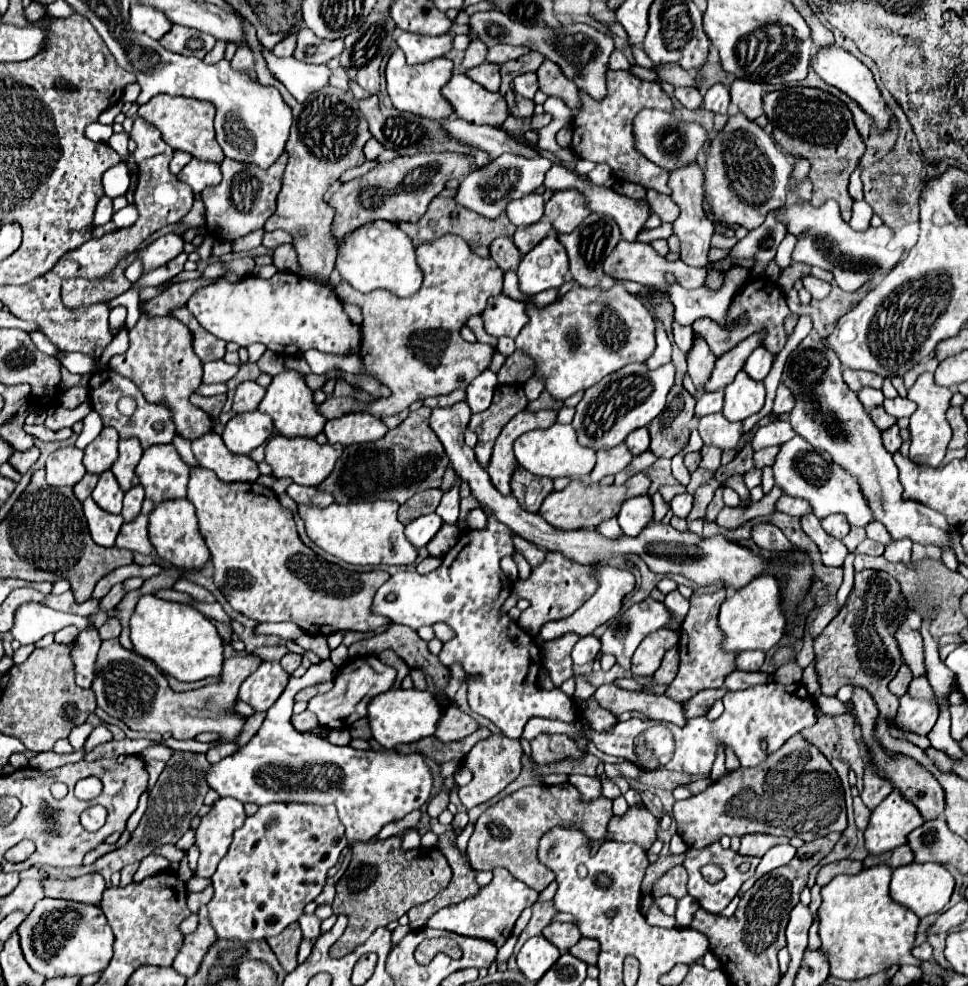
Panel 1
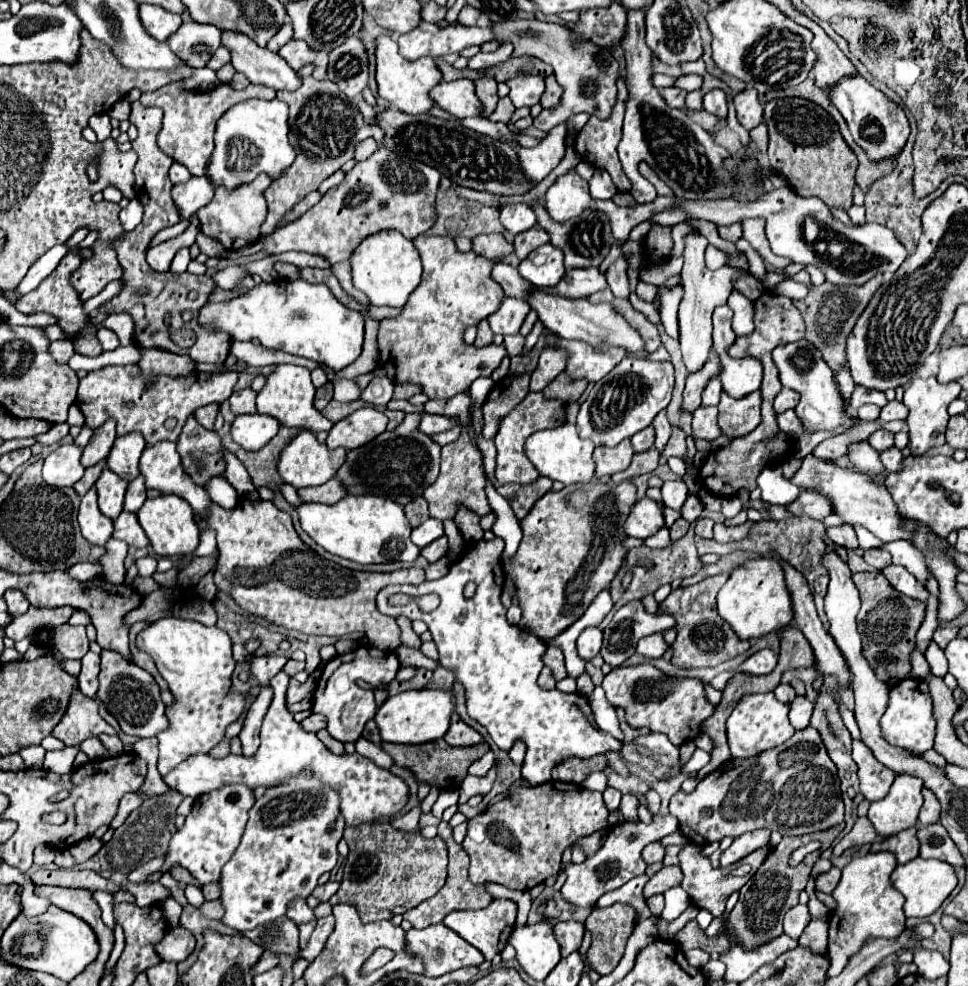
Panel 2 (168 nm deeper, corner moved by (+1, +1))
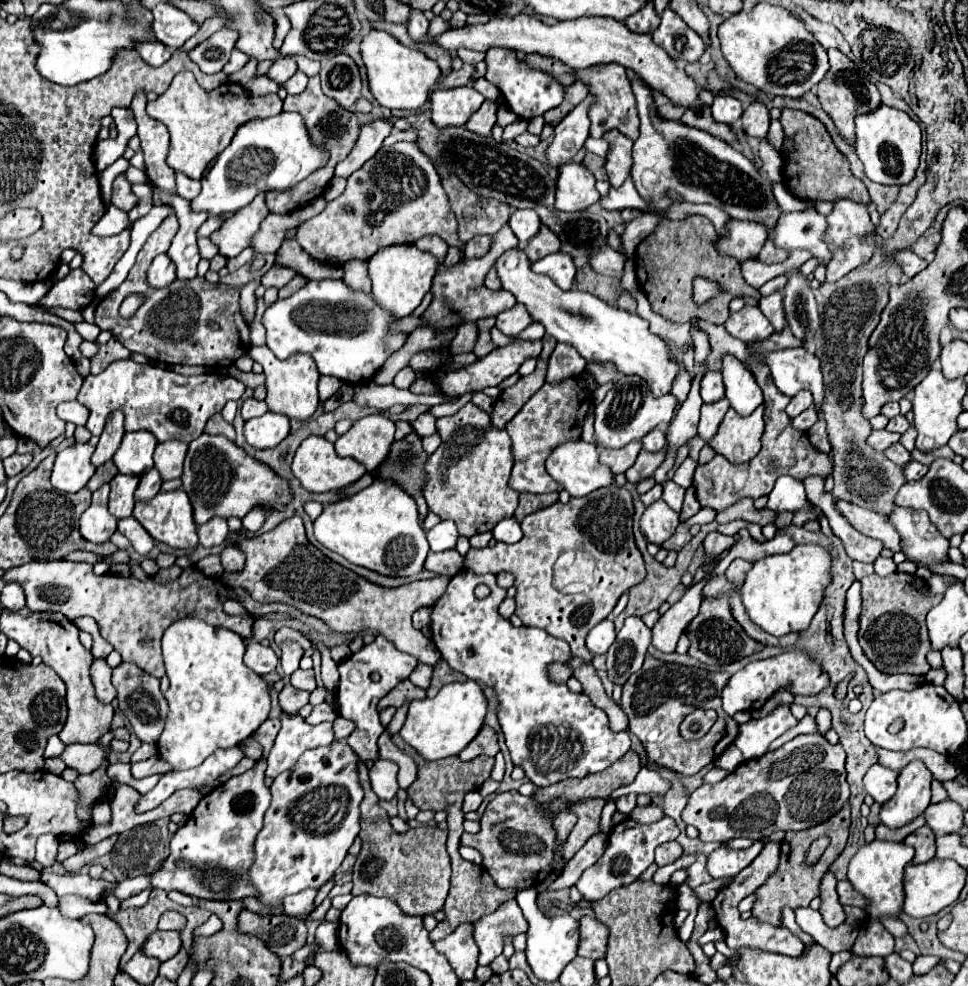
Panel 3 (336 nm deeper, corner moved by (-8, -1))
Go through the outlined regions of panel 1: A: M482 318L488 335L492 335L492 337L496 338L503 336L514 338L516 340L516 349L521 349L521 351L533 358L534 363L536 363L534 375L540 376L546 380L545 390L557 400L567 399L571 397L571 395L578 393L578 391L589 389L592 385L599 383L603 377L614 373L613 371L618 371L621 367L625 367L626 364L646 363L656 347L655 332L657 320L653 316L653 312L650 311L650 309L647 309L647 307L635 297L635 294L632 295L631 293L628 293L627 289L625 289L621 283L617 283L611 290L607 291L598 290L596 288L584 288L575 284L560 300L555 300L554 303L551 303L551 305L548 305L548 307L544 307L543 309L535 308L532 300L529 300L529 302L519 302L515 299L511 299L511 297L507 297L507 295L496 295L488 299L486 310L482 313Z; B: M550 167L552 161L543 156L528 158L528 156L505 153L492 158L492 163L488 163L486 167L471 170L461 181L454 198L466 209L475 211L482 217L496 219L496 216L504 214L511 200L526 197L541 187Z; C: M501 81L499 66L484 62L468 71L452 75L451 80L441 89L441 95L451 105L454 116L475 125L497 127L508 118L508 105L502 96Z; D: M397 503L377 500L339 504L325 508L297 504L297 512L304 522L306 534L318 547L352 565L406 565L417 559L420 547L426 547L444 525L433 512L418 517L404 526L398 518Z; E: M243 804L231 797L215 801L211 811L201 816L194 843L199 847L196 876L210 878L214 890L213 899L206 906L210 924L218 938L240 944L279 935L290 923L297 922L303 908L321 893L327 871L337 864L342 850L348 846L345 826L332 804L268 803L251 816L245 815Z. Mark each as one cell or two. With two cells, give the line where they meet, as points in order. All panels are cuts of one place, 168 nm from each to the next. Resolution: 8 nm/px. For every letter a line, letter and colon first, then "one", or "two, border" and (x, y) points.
A: two, border (524, 302), (528, 320), (518, 331), (516, 338)
B: one
C: two, border (465, 71), (481, 87), (491, 91), (500, 91)
D: two, border (405, 526), (404, 534), (417, 550)
E: two, border (246, 816), (243, 823), (233, 833), (227, 851), (215, 867), (214, 873), (209, 877)

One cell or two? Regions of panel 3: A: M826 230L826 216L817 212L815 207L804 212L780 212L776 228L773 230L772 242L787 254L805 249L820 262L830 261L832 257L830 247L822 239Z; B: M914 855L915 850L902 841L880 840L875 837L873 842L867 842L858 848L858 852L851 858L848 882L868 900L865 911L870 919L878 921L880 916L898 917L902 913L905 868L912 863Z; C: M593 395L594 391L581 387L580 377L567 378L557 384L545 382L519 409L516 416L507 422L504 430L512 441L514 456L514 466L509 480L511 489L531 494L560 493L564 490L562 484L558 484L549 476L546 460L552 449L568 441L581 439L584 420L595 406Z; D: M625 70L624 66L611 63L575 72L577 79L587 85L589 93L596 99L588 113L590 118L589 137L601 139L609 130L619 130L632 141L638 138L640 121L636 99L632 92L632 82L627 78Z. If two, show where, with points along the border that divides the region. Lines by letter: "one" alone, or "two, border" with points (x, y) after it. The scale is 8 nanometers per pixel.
A: one
B: one
C: one
D: one

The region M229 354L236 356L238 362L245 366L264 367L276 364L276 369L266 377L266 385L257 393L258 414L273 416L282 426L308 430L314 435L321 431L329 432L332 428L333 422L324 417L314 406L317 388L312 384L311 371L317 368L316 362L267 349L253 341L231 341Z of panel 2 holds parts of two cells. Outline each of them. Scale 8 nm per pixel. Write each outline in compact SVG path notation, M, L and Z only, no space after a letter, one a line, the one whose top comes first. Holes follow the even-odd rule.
M231 341L229 354L236 356L239 363L252 367L289 363L308 368L308 370L312 371L318 365L313 360L267 349L265 346L261 346L253 341Z
M289 363L276 365L276 369L266 377L266 385L257 393L258 414L273 416L282 426L308 430L314 435L321 431L329 432L333 422L315 408L316 390L308 368Z

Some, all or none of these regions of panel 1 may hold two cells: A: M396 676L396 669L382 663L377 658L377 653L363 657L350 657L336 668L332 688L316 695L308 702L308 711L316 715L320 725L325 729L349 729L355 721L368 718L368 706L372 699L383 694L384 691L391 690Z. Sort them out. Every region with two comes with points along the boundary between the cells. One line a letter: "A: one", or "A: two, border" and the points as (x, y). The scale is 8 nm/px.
A: one

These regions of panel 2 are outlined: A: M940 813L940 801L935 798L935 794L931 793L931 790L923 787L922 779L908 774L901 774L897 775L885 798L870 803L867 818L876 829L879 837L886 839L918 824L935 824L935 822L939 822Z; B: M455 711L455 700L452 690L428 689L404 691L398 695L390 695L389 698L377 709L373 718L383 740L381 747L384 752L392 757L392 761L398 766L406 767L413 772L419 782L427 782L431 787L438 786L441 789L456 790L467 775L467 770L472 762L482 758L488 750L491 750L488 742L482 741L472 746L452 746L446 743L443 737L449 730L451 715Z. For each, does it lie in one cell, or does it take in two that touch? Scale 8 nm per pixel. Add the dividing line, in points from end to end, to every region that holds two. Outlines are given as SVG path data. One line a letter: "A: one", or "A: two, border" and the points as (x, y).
A: two, border (923, 787), (920, 791), (922, 805), (917, 816), (919, 823)
B: two, border (442, 739), (438, 738), (420, 744), (383, 741)

